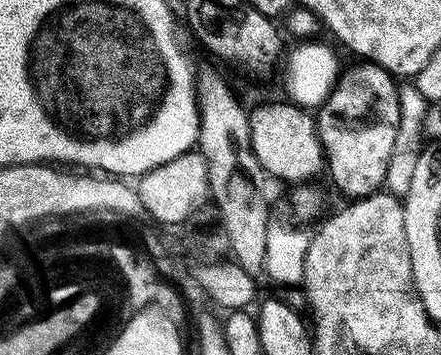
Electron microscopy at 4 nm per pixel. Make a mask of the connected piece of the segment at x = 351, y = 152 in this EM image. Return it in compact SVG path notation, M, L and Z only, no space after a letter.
M363 61L344 68L339 80L331 88L331 93L318 106L314 114L315 126L323 144L325 169L331 172L331 181L347 196L347 199L371 197L384 188L387 180L387 165L395 153L394 141L397 139L400 86L388 69L382 69L374 61Z

